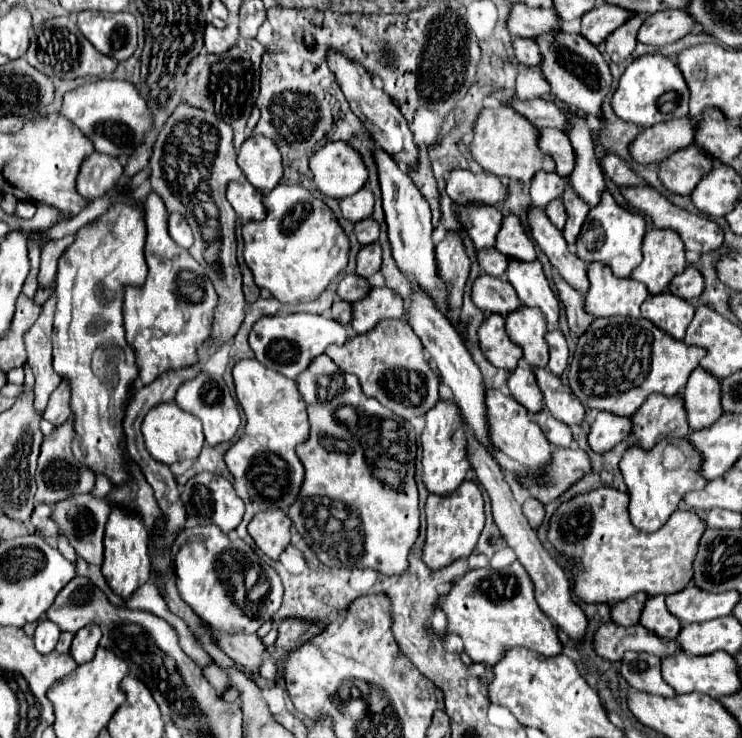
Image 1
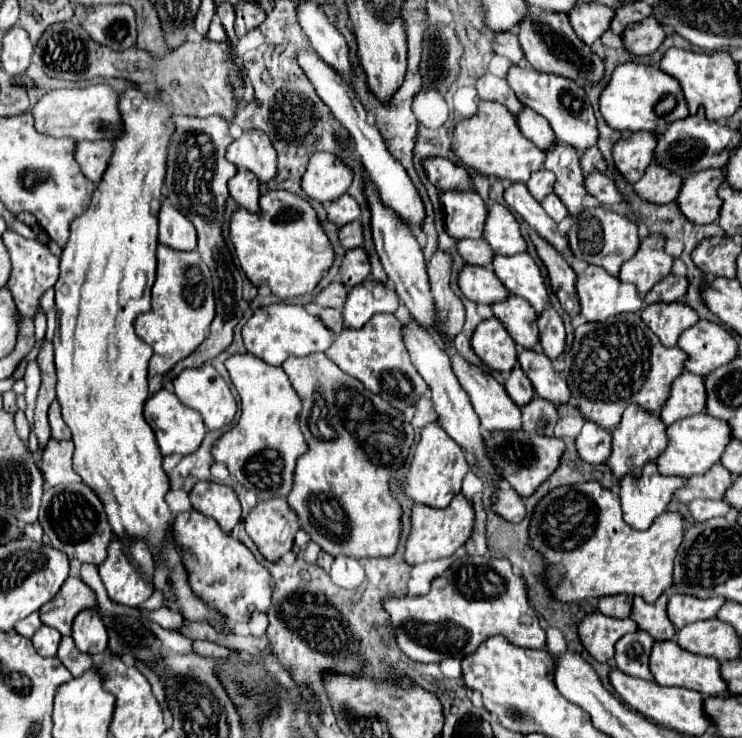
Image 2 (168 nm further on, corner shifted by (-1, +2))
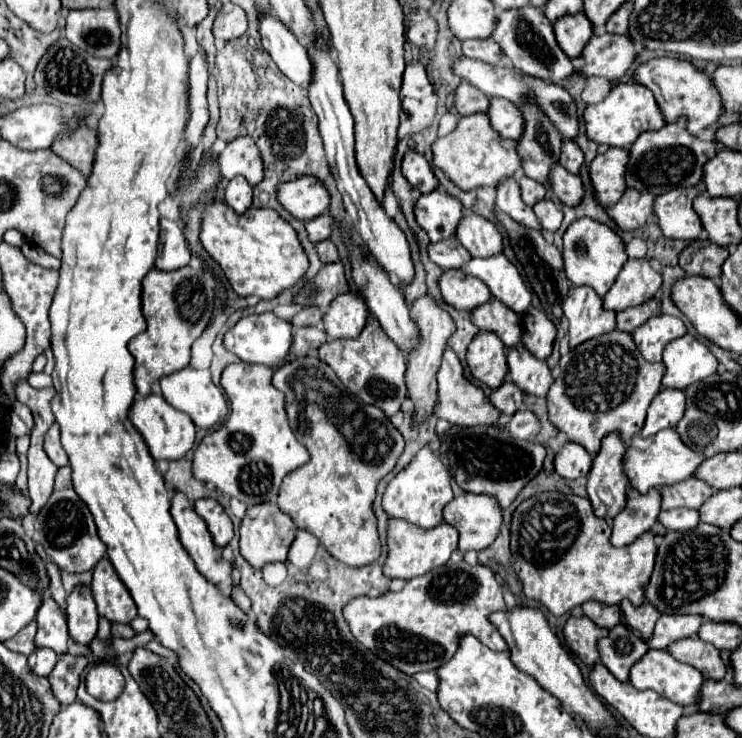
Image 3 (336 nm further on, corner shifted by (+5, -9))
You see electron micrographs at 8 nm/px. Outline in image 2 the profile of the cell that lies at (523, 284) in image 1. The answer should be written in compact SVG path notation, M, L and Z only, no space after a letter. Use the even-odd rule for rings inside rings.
M518 252L514 256L496 254L492 268L508 292L528 300L536 312L550 308L544 276L528 252Z

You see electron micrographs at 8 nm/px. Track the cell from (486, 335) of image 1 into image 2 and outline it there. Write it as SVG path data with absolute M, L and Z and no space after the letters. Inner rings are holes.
M498 318L484 320L476 326L472 348L490 370L510 372L516 364L516 344Z

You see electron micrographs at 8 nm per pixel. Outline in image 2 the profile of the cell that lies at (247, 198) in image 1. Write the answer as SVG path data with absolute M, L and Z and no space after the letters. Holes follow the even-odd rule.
M238 170L236 176L228 182L228 190L238 206L246 208L248 212L258 212L260 182L250 170Z

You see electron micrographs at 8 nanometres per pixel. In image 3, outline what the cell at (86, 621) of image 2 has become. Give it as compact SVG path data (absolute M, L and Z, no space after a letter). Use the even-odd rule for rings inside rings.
M76 587L68 597L68 633L78 645L90 647L98 629L98 611L88 587Z

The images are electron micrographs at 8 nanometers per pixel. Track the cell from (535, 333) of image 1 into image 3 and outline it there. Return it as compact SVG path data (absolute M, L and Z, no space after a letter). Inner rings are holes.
M492 299L488 305L476 307L472 311L472 323L478 329L494 331L508 349L522 343L522 317L516 315L512 309L504 307L498 299Z

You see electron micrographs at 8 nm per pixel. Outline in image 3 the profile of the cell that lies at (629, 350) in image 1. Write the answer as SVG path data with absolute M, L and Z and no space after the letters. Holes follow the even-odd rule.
M614 329L596 339L588 339L584 343L580 343L578 347L572 347L568 355L560 357L560 375L552 383L548 399L546 399L550 421L560 431L564 431L570 441L584 445L592 455L596 455L600 451L600 441L610 431L620 431L622 439L626 443L630 443L630 439L634 435L638 435L640 429L644 427L646 411L662 387L664 371L666 371L664 363L648 363L642 357L632 335L626 331Z

